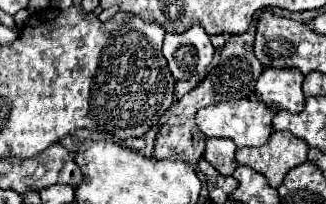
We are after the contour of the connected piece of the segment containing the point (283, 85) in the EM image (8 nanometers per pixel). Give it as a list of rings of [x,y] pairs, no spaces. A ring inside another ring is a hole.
[[[263,69],[255,85],[255,95],[275,109],[301,113],[305,107],[305,95],[301,91],[303,79],[303,73],[297,69]]]

